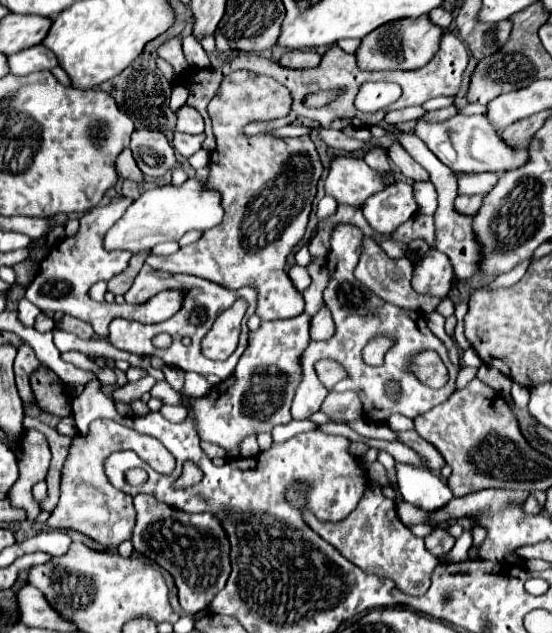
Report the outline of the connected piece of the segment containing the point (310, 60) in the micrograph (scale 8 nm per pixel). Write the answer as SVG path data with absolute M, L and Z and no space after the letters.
M305 49L305 51L287 51L281 55L279 63L283 67L291 67L291 69L309 69L309 67L317 67L321 61L321 53L313 51L313 49Z

